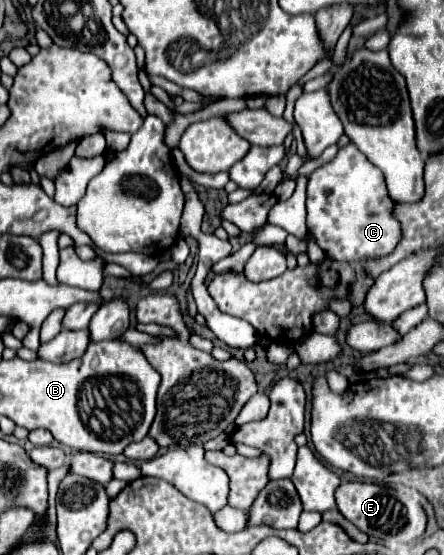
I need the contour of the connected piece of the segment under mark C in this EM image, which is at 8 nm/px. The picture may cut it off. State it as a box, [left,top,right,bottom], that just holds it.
[306,142,402,264]

